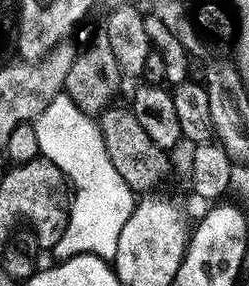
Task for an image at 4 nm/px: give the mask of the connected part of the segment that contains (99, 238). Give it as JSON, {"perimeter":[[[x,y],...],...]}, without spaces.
{"perimeter":[[[58,95],[37,116],[33,126],[39,139],[41,156],[59,167],[71,190],[69,217],[65,220],[65,229],[53,244],[52,256],[55,255],[57,261],[65,261],[68,257],[90,253],[112,262],[119,247],[123,223],[131,219],[135,192],[115,171],[98,122],[90,114],[84,113],[69,96]]]}

